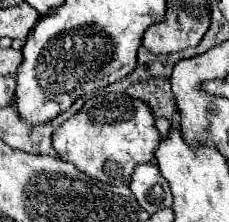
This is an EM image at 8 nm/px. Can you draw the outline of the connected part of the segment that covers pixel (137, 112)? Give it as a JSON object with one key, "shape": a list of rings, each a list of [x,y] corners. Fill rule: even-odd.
{"shape":[[[126,93],[90,97],[84,107],[52,135],[52,147],[60,159],[74,163],[78,171],[108,185],[130,185],[134,167],[156,159],[160,141],[162,137],[154,125],[152,109],[142,101],[130,99]]]}

